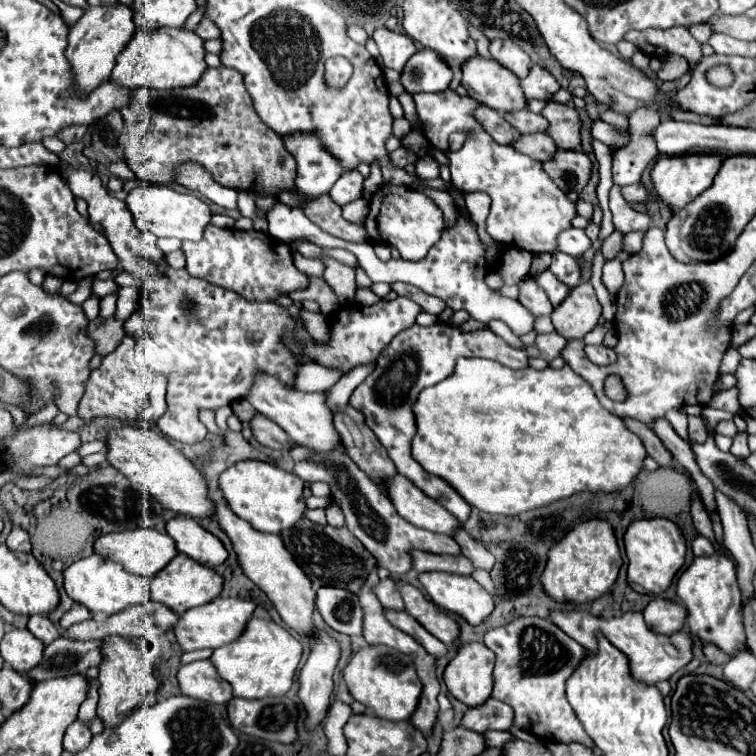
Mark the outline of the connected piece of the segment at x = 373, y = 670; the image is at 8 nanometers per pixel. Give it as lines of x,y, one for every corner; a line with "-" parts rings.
366,645
362,647
344,669
344,683
350,689
350,695
366,705
376,717
390,721
408,721
420,701
422,681
416,675
416,667
412,659
396,649
388,649
384,645

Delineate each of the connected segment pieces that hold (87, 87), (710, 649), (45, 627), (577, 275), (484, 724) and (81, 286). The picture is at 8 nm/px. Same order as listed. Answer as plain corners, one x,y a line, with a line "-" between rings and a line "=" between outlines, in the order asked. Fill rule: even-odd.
124,3
102,5
102,7
88,5
80,21
70,27
70,35
68,35
66,57
72,63
74,83
76,83
72,95
86,95
94,87
98,87
104,79
108,79
116,65
116,57
122,53
124,45
128,45
134,33
136,33
136,23
134,23
132,7
=
711,643
704,644
703,652
707,661
711,664
721,665
727,663
730,660
730,657
728,657
726,653
=
30,617
28,621
28,629
34,633
34,637
38,637
44,645
50,645
54,639
60,637
60,629
48,619
48,617
=
552,253
552,263
550,263
550,271
560,277
560,281
564,281
566,285
574,287
580,283
582,279
582,271
580,265
576,261
576,257
566,255
566,253
=
488,699
480,707
472,707
464,713
462,717
462,727
476,731
476,733
486,733
486,731
508,731
514,723
514,713
512,707
504,705
502,701
=
88,277
88,279
84,279
84,281
78,281
78,289
72,293
72,295
68,295
68,299
72,301
72,303
78,303
78,305
82,305
88,297
90,297
90,293
92,293
92,277

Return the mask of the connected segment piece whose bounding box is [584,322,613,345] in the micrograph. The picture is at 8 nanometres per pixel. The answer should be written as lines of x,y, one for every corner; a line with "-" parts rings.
605,322
605,325
596,326
591,332
584,337
585,345
602,344
606,332
613,327
612,323

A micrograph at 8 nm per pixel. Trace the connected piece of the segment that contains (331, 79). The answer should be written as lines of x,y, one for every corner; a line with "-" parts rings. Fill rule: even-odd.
332,57
324,63
324,67
326,67
324,81
326,81
328,87
342,89
348,83
350,75
352,75
352,65
344,57

